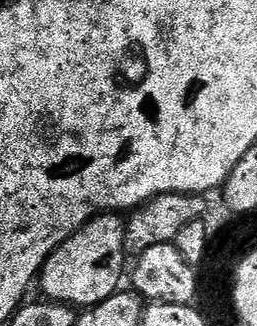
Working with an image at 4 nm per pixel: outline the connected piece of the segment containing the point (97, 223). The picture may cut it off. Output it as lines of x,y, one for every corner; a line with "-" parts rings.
102,213
88,219
73,233
66,243
62,243
45,266
41,268
39,287
46,300
54,303
67,303
74,309
92,309
97,304
107,301
122,286
121,274
126,274
124,267
126,220
117,213

